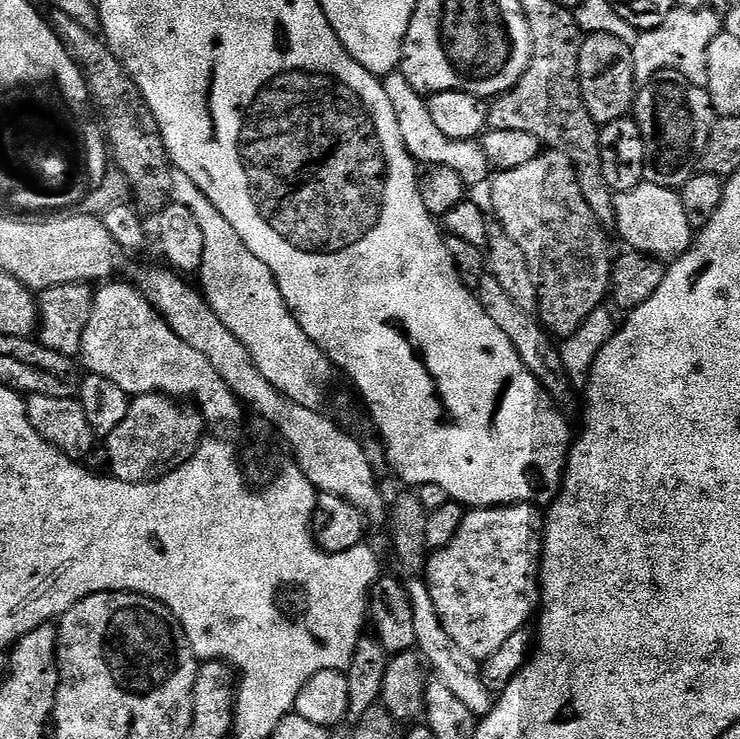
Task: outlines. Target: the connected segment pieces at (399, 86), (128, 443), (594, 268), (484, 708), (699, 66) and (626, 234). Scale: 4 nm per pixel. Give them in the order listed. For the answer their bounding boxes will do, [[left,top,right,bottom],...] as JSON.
[[382,70,490,185],[106,392,204,484],[491,150,614,338],[406,578,494,717],[632,7,722,88],[612,182,694,262]]

